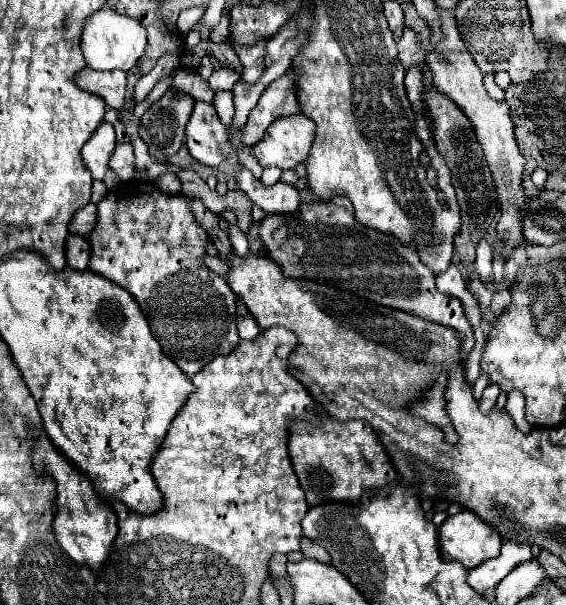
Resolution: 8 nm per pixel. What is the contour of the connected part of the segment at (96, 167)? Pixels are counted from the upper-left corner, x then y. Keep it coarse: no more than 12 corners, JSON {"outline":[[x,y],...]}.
{"outline":[[103,121],[81,151],[83,165],[101,181],[115,149],[113,125]]}

